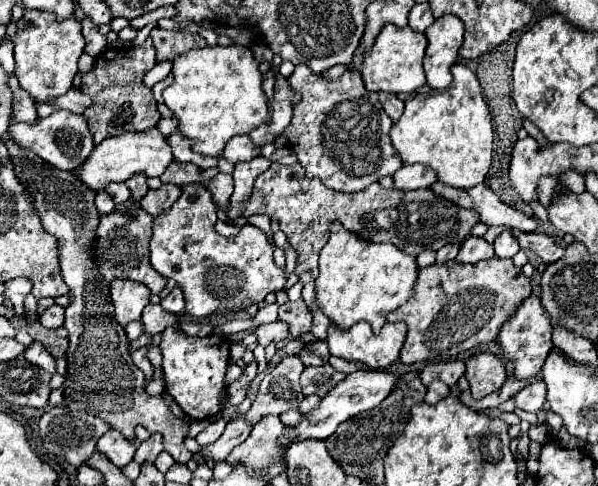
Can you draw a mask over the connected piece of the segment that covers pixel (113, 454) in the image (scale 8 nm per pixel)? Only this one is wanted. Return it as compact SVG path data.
M117 430L107 432L107 434L97 442L97 448L99 448L117 468L127 466L127 464L133 460L133 454L135 454L135 446L133 446L131 442L127 442L121 434L117 434Z

